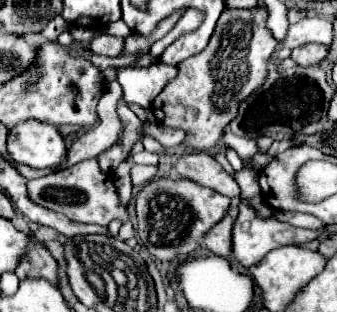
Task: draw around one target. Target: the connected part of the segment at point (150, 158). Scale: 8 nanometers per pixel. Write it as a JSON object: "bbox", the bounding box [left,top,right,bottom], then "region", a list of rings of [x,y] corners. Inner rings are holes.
{"bbox":[131,150,159,165],"region":[[[144,150],[131,156],[131,159],[133,159],[136,164],[157,165],[159,161],[159,155]]]}

